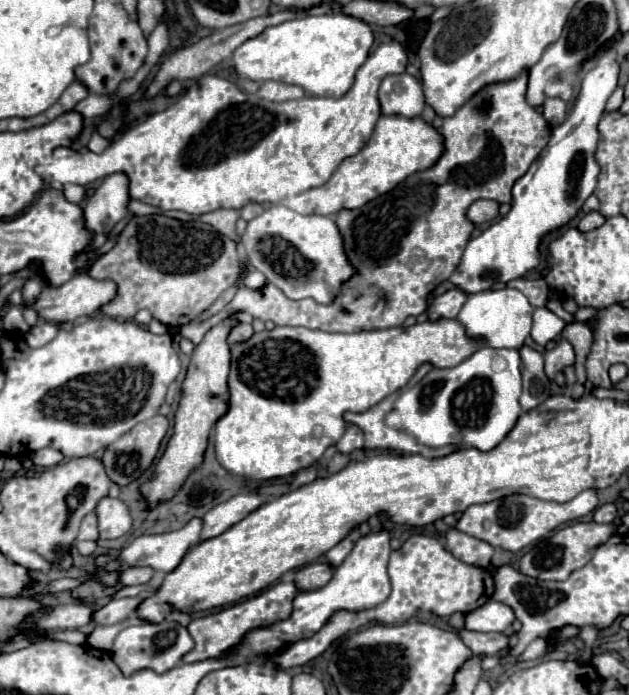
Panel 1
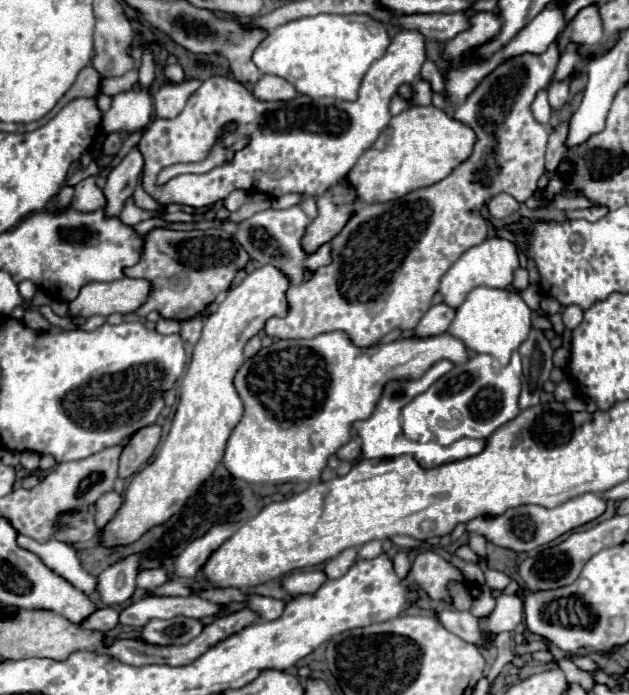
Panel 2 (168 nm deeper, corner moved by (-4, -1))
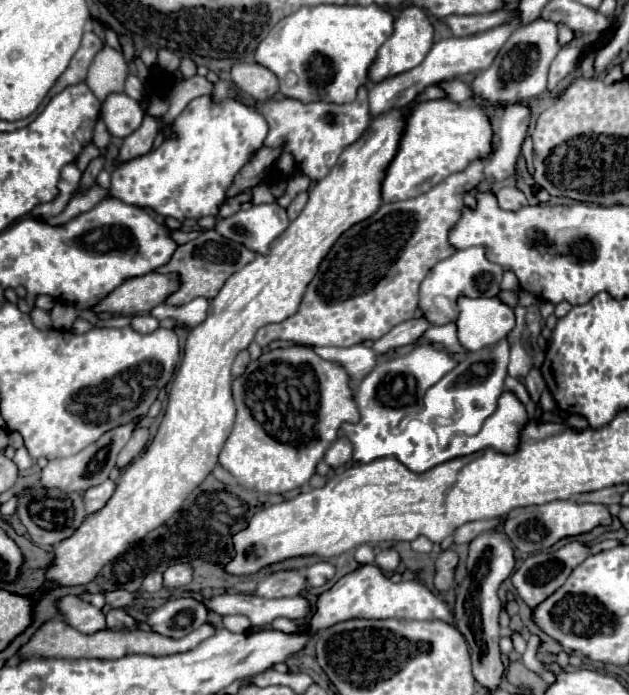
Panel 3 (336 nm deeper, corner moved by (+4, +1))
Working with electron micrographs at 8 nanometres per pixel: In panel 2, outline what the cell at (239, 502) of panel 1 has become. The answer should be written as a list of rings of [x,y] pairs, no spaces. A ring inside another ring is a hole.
[[[215,524],[209,528],[209,532],[197,540],[193,540],[177,558],[175,562],[175,574],[185,578],[195,578],[201,570],[201,566],[207,562],[209,554],[217,550],[231,534],[235,532],[235,524]]]

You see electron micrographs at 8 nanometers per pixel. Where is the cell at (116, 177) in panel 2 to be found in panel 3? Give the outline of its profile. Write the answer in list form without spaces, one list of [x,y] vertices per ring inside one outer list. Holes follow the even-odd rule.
[[[145,114],[141,126],[123,140],[123,146],[119,152],[119,162],[127,162],[131,158],[147,154],[153,148],[157,132],[159,132],[159,118]]]

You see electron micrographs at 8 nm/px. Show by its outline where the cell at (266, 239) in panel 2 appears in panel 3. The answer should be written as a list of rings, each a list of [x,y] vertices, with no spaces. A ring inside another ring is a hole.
[[[273,202],[251,206],[249,210],[239,210],[233,216],[217,222],[215,230],[221,236],[243,244],[257,254],[267,254],[269,244],[279,234],[283,234],[287,226],[289,218],[285,214],[285,208]]]

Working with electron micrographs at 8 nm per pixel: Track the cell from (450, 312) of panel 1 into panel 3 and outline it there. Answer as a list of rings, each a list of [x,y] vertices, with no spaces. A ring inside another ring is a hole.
[[[425,318],[419,320],[407,320],[403,324],[397,324],[393,330],[389,330],[385,336],[381,336],[379,340],[373,342],[373,350],[377,354],[385,354],[391,348],[399,348],[399,346],[407,346],[417,342],[423,332],[429,328],[429,322]]]

